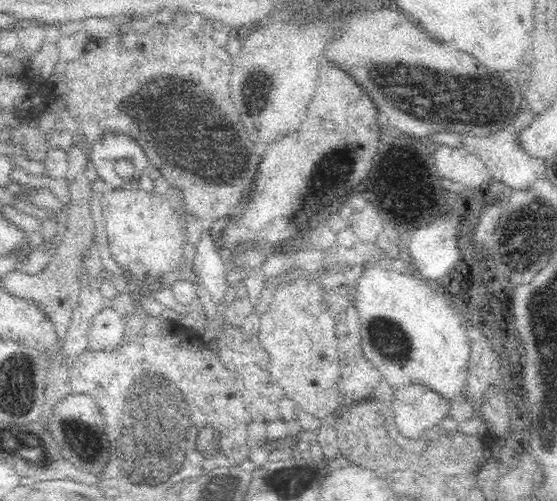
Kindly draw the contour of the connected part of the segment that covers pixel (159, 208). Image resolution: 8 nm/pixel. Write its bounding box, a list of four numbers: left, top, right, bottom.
[99,187,201,295]

